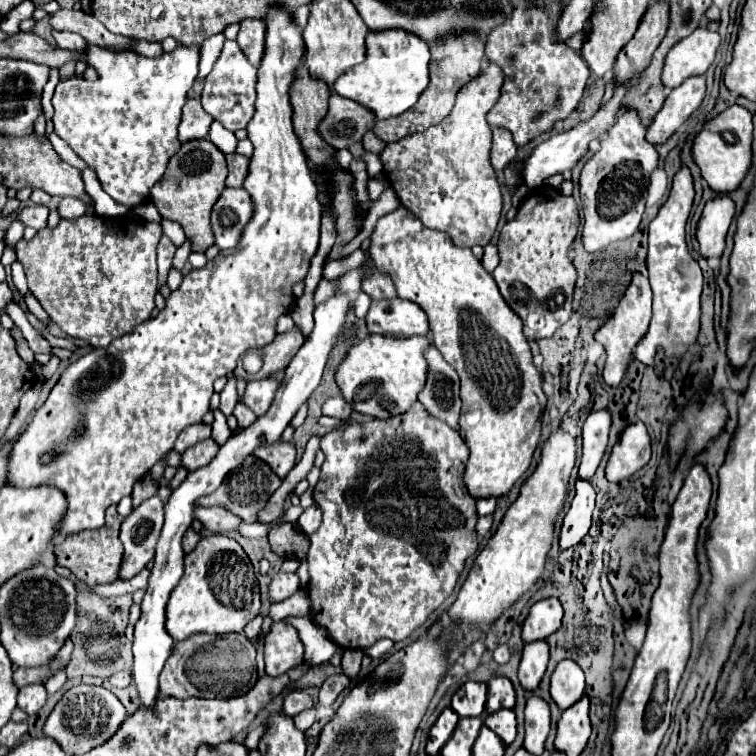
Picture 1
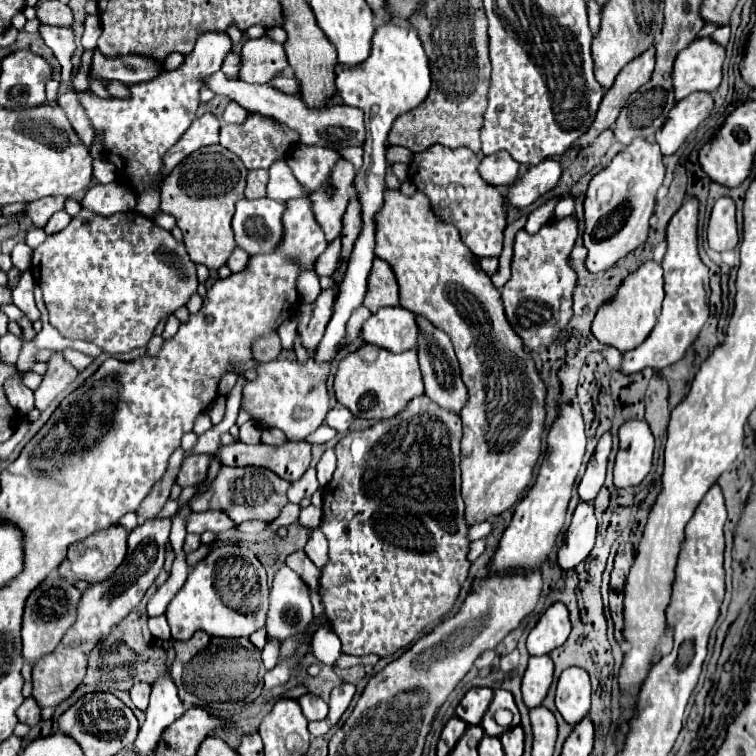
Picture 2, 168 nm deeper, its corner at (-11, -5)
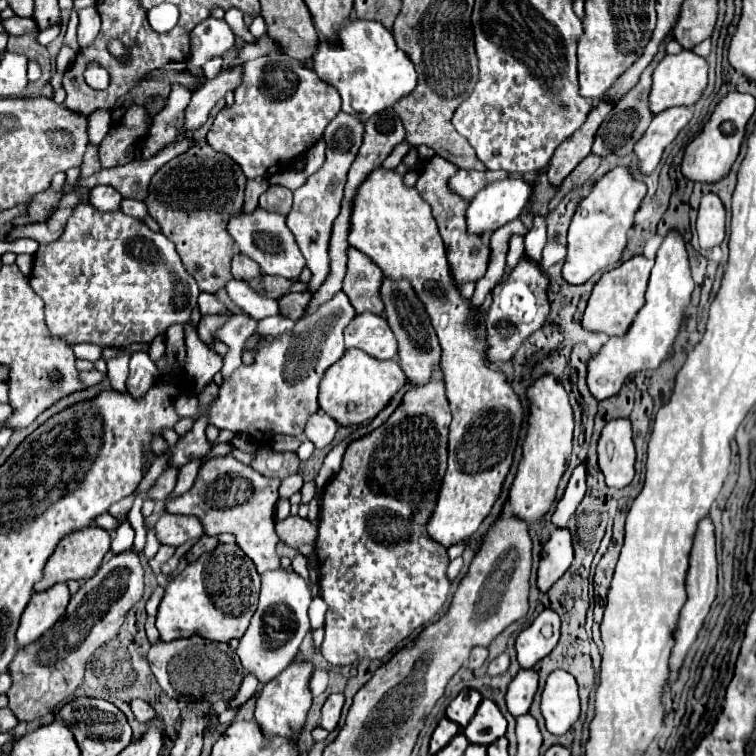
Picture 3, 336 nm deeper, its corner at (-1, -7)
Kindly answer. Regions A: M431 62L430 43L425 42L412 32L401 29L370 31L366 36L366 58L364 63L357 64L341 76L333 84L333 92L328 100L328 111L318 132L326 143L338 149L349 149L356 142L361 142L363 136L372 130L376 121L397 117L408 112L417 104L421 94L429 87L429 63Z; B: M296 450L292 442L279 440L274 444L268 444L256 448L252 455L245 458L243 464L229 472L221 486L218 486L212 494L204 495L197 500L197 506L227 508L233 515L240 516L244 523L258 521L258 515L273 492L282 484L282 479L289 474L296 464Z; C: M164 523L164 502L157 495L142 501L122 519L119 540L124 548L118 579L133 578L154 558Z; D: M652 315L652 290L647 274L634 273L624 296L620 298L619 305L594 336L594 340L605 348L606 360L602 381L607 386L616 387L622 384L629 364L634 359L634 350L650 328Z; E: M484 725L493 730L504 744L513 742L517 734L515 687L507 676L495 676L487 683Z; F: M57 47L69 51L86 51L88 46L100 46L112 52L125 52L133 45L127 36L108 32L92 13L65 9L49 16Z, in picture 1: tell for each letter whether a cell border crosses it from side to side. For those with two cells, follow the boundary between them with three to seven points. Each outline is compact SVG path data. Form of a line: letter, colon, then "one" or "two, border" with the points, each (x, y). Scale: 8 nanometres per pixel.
A: two, border (333, 92), (364, 105), (373, 113), (376, 120)
B: two, border (252, 455), (262, 459), (282, 478)
C: one
D: one
E: two, border (513, 709), (502, 708), (486, 714)
F: two, border (53, 30), (74, 31), (88, 45)

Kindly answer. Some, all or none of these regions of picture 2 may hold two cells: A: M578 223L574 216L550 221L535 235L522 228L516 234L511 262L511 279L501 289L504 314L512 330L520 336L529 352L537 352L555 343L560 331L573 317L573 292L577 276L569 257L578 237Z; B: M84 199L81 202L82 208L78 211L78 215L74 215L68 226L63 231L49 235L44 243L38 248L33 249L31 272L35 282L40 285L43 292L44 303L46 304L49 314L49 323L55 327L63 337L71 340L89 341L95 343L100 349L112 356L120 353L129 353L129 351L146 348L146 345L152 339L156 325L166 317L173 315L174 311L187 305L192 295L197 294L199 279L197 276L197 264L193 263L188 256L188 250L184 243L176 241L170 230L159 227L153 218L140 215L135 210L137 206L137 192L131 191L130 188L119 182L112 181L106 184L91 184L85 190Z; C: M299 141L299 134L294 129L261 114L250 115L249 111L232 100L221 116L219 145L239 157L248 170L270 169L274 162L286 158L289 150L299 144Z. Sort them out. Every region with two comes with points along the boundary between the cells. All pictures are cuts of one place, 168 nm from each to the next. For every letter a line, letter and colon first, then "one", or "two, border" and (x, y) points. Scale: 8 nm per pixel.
A: one
B: two, border (82, 208), (85, 207), (105, 216), (111, 215), (114, 212), (134, 210)
C: two, border (250, 115), (240, 123), (221, 124)

